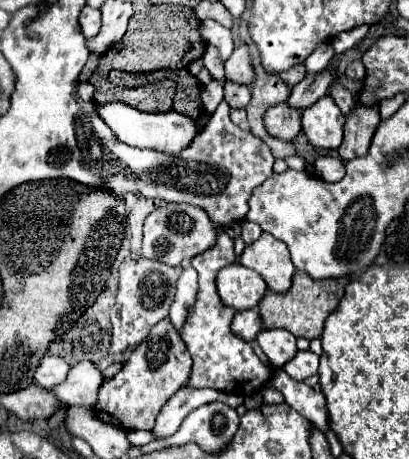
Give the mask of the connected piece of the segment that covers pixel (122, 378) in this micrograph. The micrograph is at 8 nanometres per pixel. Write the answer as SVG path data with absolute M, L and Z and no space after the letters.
M161 320L149 338L141 342L123 368L109 380L105 380L99 388L97 402L93 406L93 414L105 422L123 430L153 430L155 418L163 406L163 402L173 396L173 390L189 382L191 374L191 354L187 352L185 342L179 334L169 326L169 320Z

